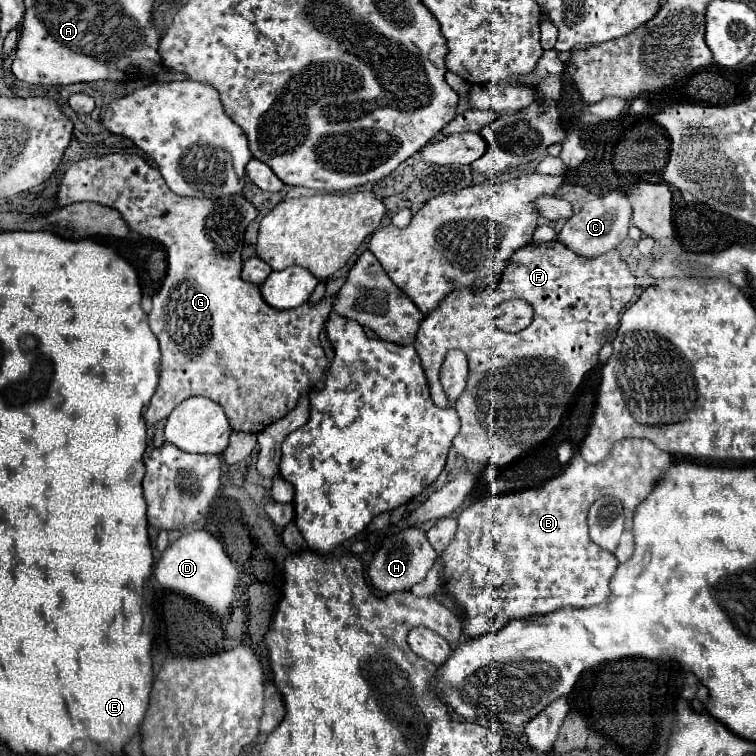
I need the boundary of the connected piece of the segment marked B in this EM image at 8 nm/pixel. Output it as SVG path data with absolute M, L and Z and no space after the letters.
M622 439L618 441L618 449L612 449L606 461L598 465L588 465L576 455L560 477L542 487L488 497L466 505L458 515L458 529L452 543L440 555L444 593L450 595L464 613L464 637L472 639L490 633L490 629L504 627L510 619L544 615L562 607L592 607L606 601L618 561L614 553L600 549L590 539L586 525L588 507L604 493L614 493L620 501L644 501L652 485L672 467L672 463L674 459L648 439Z

